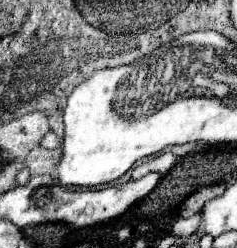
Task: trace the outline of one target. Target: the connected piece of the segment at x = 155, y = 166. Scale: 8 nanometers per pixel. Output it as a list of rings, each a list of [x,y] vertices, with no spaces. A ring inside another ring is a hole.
[[[165,152],[161,156],[155,156],[143,164],[139,164],[135,170],[133,170],[133,180],[145,176],[145,174],[151,174],[151,172],[157,172],[157,174],[165,174],[173,164],[175,164],[175,156],[171,152]]]

